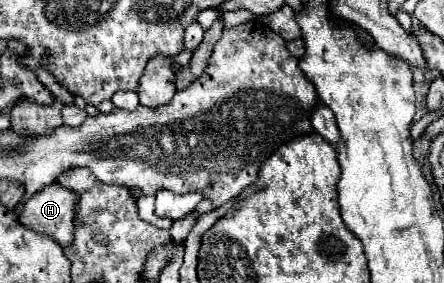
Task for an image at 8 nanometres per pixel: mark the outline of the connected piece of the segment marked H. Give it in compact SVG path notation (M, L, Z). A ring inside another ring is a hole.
M56 183L36 191L20 213L20 225L52 237L60 247L72 245L72 217L76 195Z

